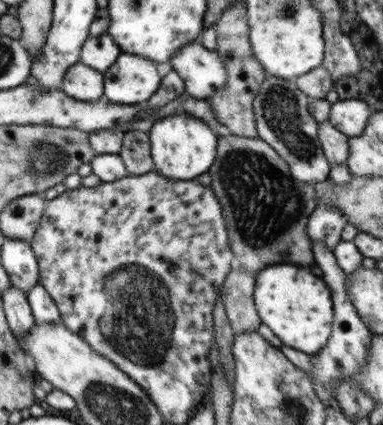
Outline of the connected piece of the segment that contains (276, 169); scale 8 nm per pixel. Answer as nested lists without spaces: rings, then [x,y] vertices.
[[[218,135],[216,158],[207,171],[213,180],[211,187],[214,196],[217,196],[225,216],[229,243],[239,268],[257,273],[272,264],[298,264],[308,268],[315,264],[312,241],[306,232],[309,216],[317,205],[314,184],[296,180],[286,161],[265,140],[259,136]]]

